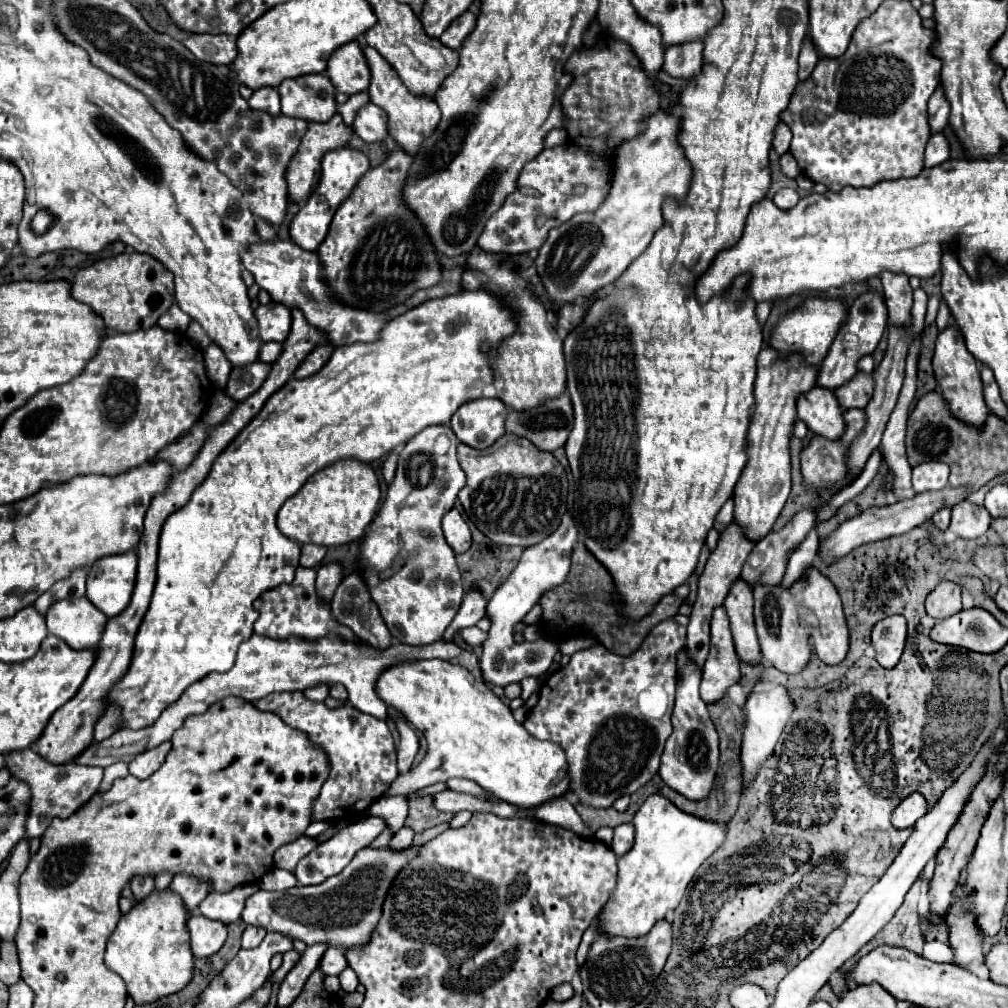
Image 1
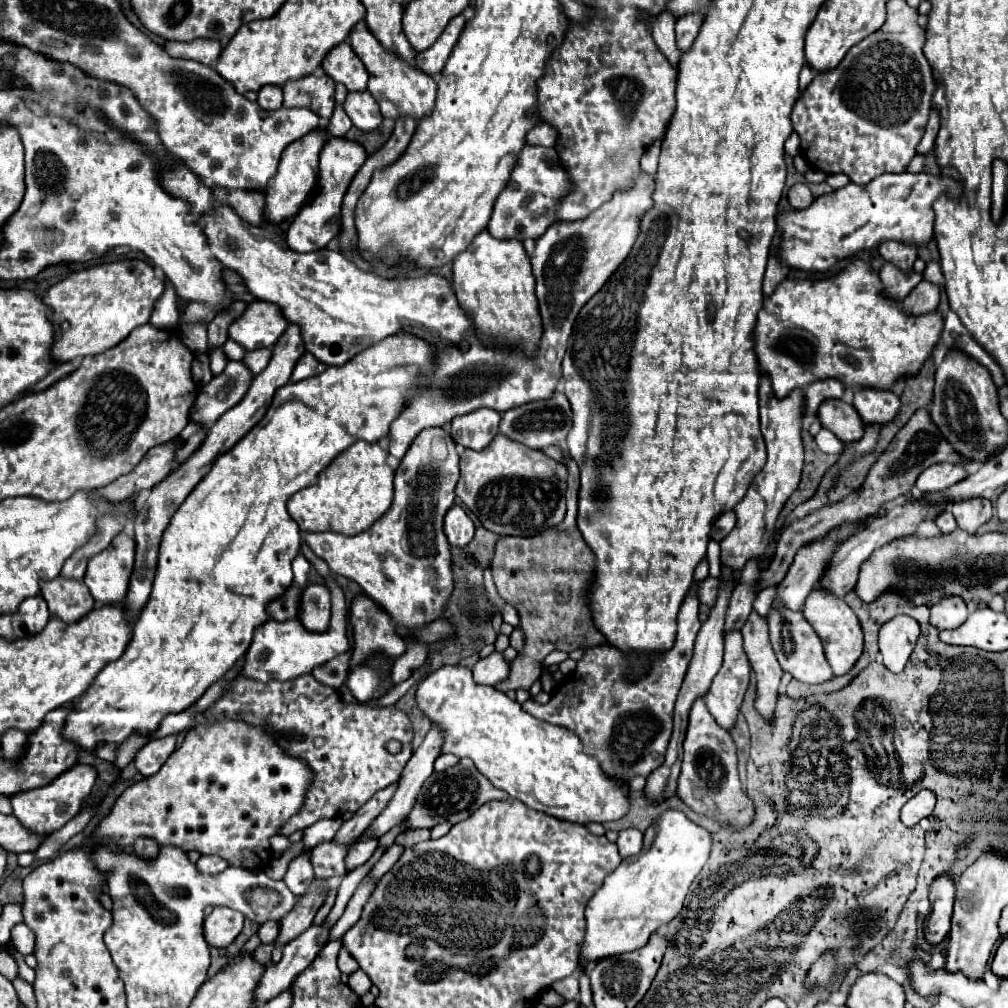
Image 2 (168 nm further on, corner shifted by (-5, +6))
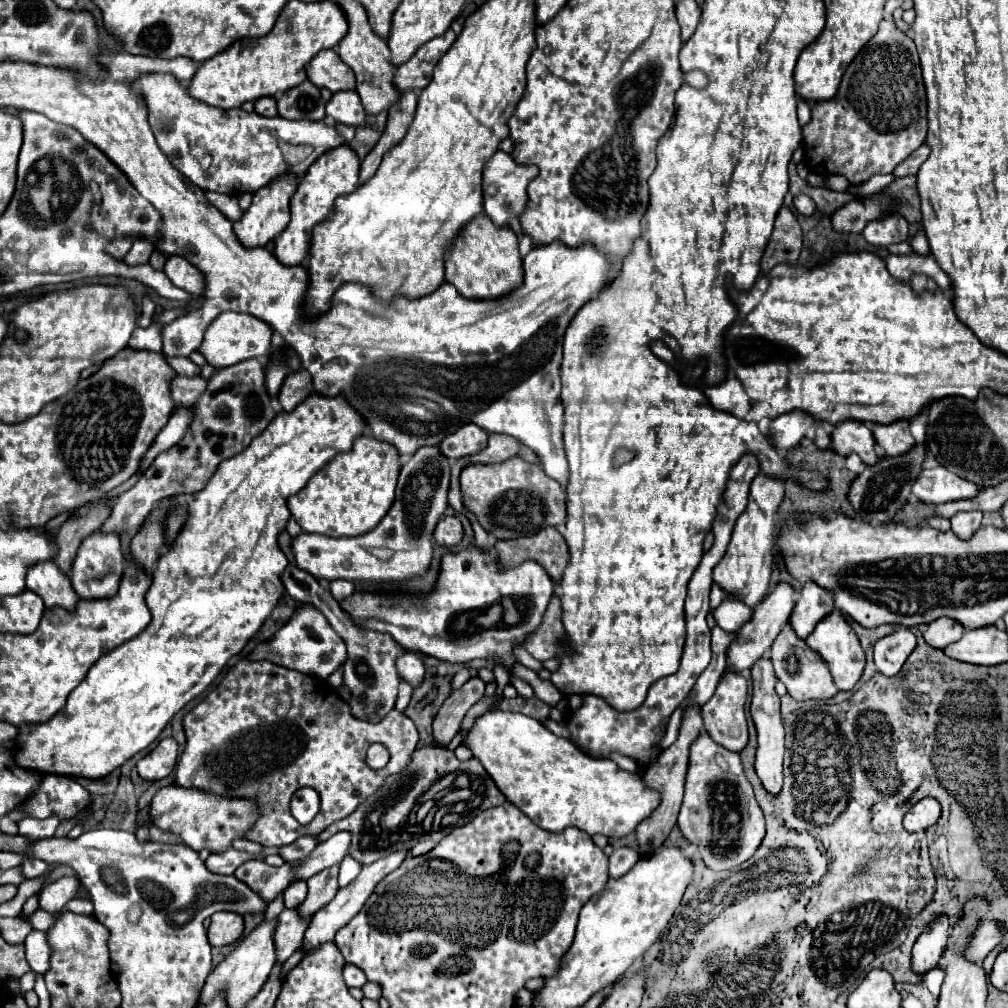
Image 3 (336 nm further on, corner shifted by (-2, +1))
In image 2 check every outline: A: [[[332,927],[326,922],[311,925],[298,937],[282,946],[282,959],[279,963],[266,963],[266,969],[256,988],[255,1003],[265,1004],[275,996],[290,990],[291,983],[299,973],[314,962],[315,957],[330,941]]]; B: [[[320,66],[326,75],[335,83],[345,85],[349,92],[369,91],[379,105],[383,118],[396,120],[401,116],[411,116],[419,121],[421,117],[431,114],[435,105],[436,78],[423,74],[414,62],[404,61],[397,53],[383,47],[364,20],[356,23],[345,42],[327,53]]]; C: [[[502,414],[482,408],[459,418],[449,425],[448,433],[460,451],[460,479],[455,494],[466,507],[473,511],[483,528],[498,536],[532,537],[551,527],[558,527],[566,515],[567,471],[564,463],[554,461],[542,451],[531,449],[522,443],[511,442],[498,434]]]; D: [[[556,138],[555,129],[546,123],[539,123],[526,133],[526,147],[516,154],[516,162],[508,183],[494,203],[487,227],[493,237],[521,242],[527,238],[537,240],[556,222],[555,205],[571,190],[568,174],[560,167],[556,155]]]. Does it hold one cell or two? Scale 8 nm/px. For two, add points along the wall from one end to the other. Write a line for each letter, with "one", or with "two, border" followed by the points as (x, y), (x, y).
A: one
B: two, border (347, 39), (353, 53), (362, 62), (367, 72), (366, 89)
C: two, border (497, 433), (489, 444), (480, 450), (472, 450), (465, 447), (461, 449)
D: two, border (526, 144), (540, 145), (553, 147)

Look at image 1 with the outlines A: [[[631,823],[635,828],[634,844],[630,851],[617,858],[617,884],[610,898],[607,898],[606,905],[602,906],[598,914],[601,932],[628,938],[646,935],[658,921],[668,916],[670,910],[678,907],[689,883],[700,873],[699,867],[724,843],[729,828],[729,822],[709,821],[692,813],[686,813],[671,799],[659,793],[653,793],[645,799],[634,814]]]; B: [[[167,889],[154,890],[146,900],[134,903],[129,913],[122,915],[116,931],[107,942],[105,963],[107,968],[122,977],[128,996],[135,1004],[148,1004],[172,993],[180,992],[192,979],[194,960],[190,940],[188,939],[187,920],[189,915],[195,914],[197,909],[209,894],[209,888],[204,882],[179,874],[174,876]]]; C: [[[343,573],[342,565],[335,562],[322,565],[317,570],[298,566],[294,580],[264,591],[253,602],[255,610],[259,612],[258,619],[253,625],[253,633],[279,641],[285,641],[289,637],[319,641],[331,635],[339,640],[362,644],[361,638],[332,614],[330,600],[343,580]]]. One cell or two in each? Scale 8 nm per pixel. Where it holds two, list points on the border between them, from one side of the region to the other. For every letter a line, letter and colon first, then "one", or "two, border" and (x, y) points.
A: one
B: two, border (167, 888), (177, 894), (189, 914)
C: two, border (317, 570), (315, 589), (319, 595), (329, 601)

